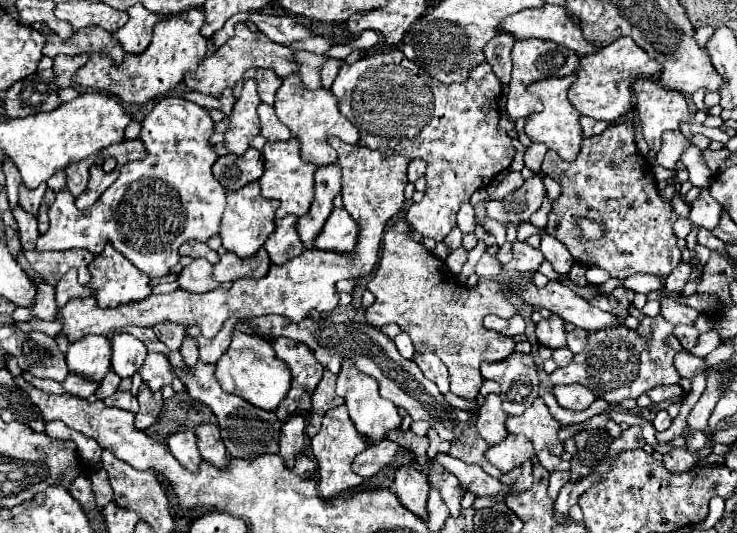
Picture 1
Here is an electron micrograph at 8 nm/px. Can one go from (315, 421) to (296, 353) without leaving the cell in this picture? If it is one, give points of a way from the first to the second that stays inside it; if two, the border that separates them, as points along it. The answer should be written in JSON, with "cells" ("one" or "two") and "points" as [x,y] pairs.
{"cells":"two","points":[[310,412],[312,408],[311,398],[319,382],[323,379],[324,369]]}

